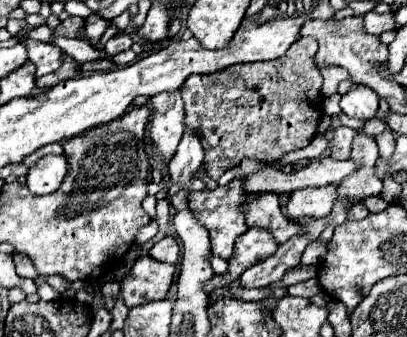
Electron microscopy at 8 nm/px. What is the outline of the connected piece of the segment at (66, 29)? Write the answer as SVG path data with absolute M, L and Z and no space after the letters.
M70 16L66 20L60 22L60 26L56 28L58 36L66 36L66 38L86 38L84 30L82 30L82 18Z

